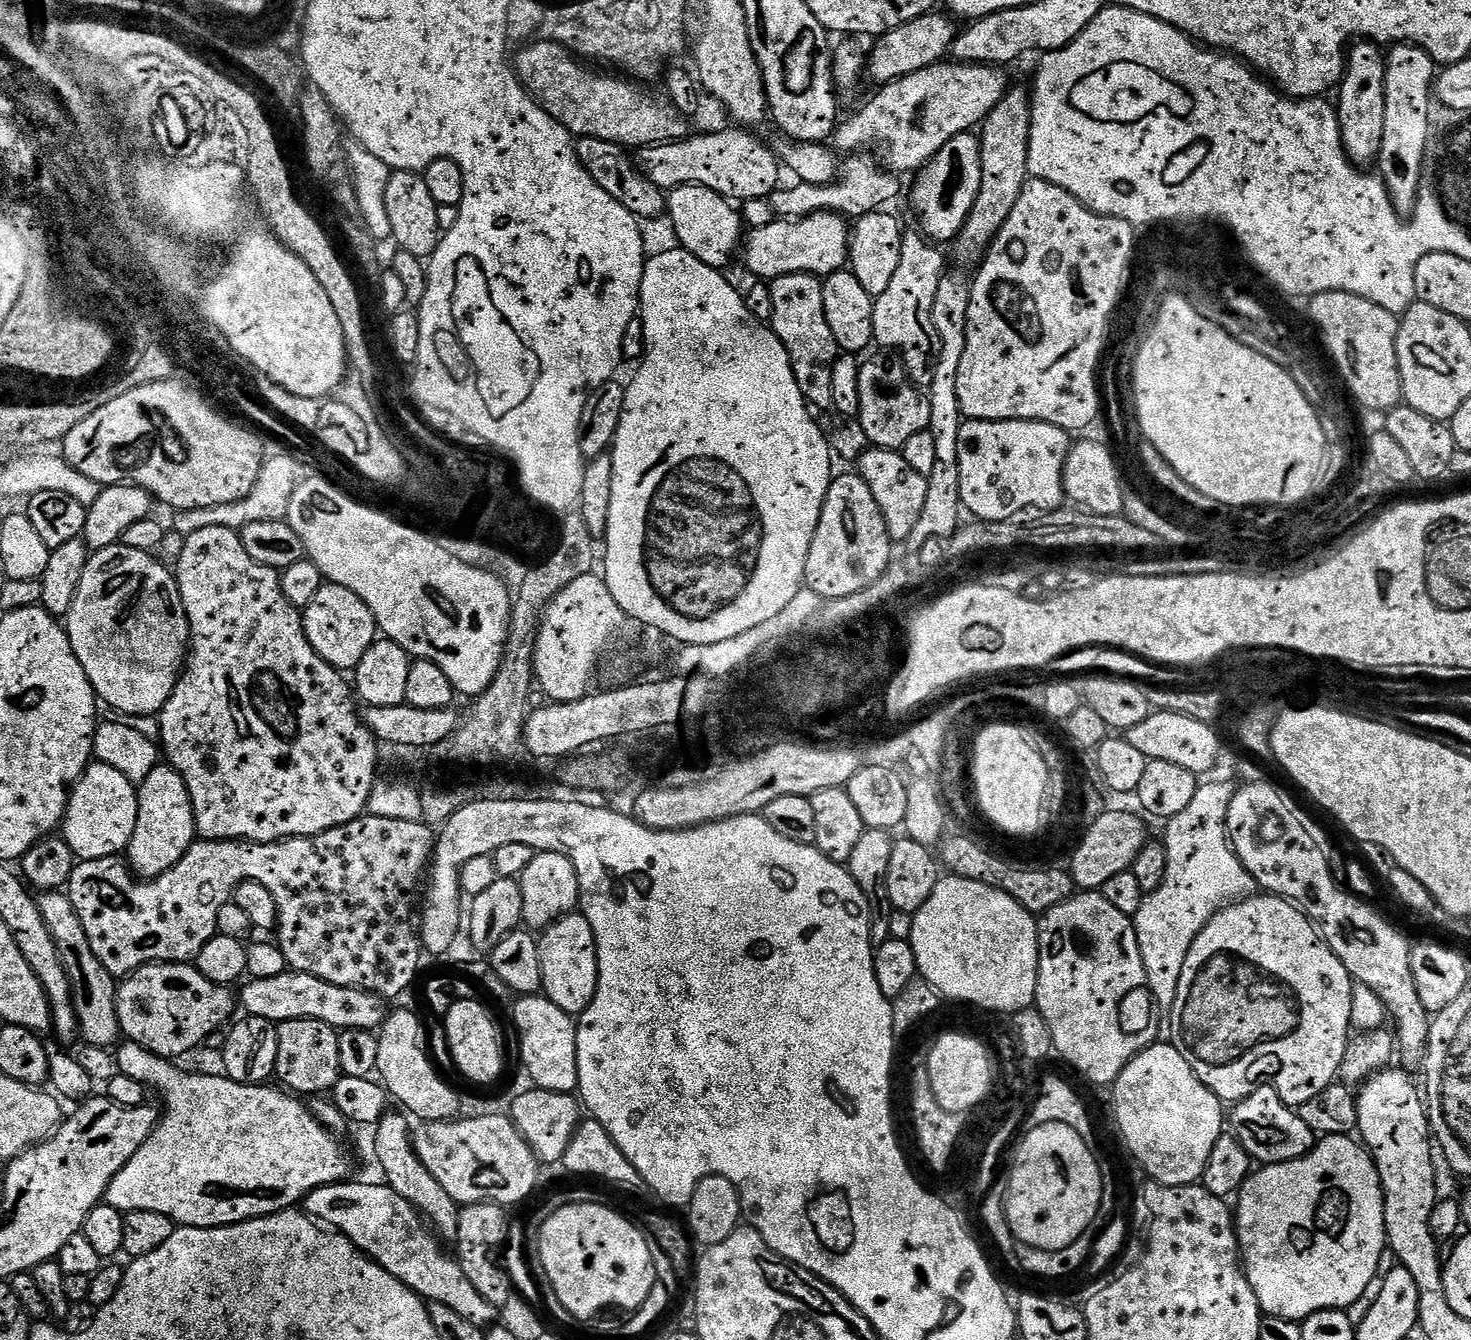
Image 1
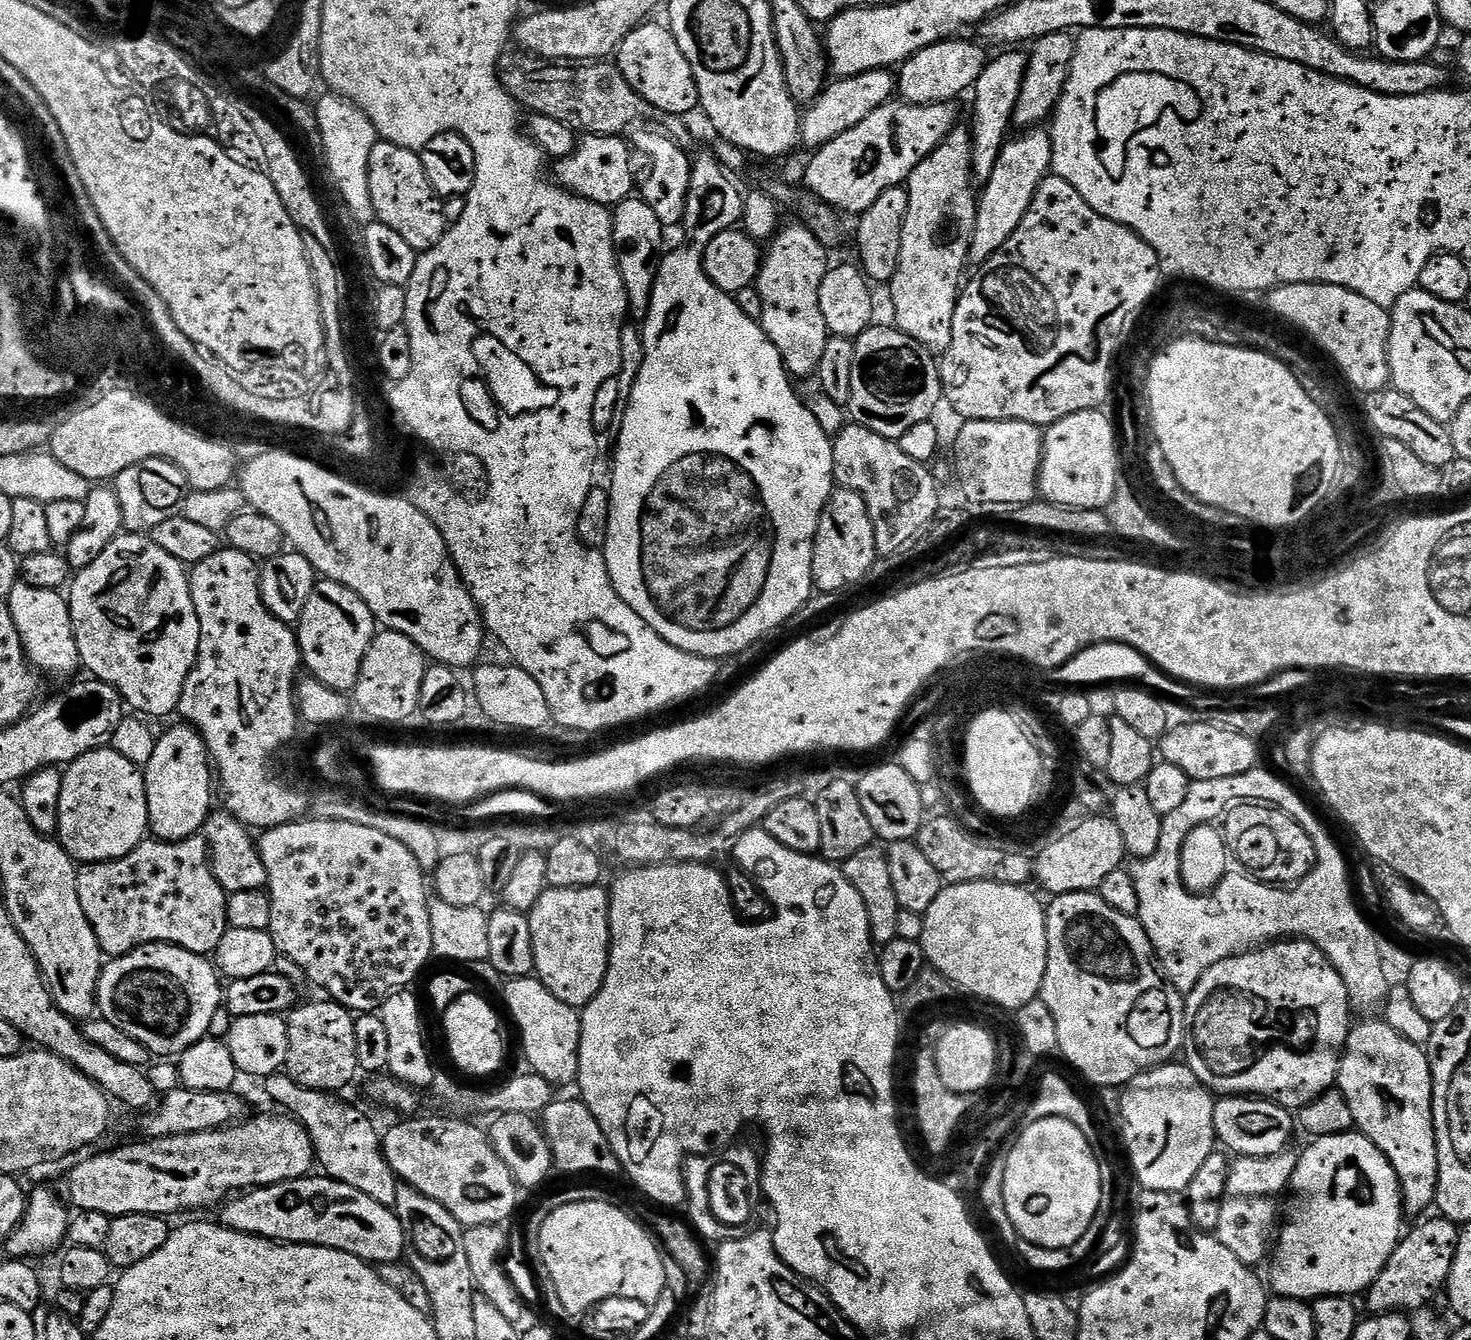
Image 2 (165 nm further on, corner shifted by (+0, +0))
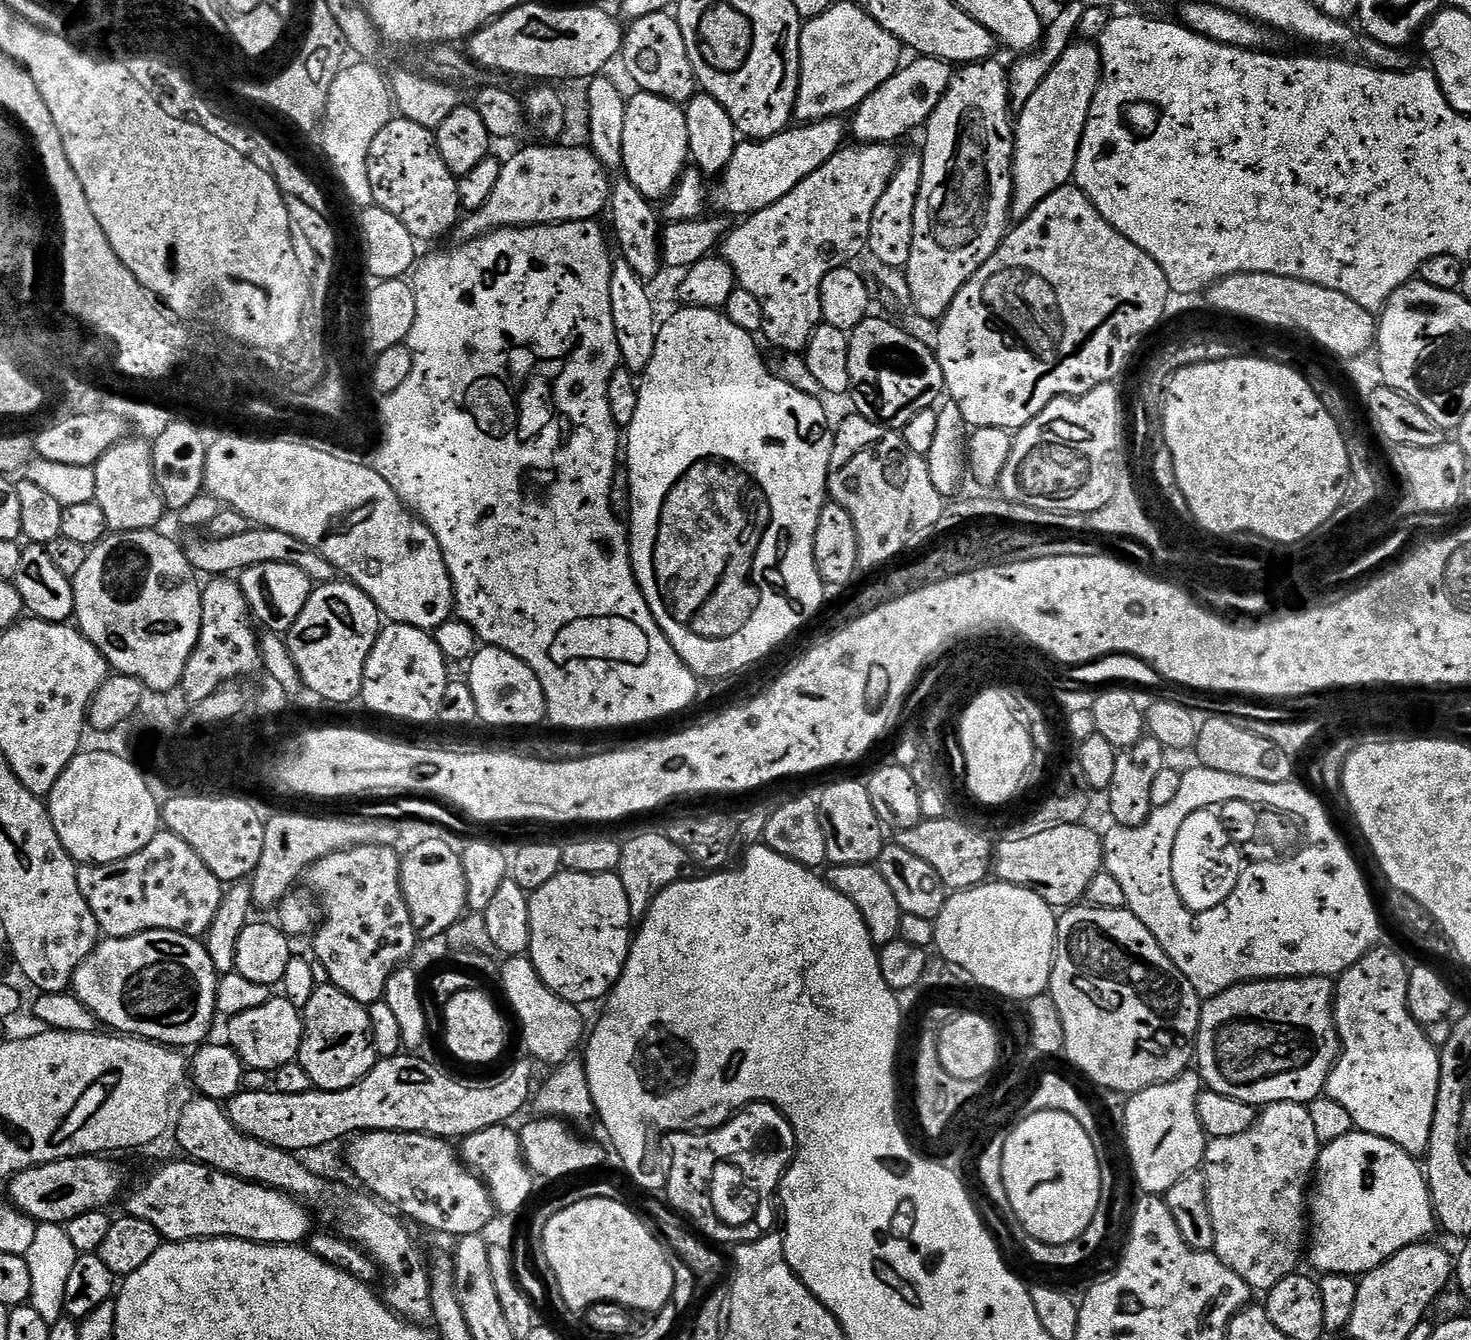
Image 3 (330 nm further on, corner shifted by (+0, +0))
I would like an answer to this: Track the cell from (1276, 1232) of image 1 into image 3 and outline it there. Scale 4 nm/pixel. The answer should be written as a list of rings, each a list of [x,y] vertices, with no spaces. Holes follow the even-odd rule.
[[[1353,1130],[1350,1134],[1346,1134],[1342,1138],[1338,1138],[1334,1142],[1321,1147],[1320,1161],[1316,1163],[1314,1173],[1314,1191],[1310,1196],[1310,1247],[1306,1252],[1307,1259],[1309,1261],[1312,1259],[1313,1266],[1318,1270],[1317,1273],[1346,1274],[1347,1276],[1359,1278],[1364,1273],[1382,1266],[1382,1262],[1386,1262],[1394,1254],[1398,1254],[1398,1250],[1402,1250],[1411,1244],[1427,1241],[1431,1237],[1428,1235],[1435,1228],[1438,1228],[1438,1219],[1432,1204],[1432,1192],[1428,1188],[1428,1178],[1425,1169],[1422,1167],[1421,1161],[1417,1157],[1410,1155],[1406,1150],[1402,1150],[1402,1146],[1398,1146],[1386,1138],[1378,1138],[1369,1132]]]

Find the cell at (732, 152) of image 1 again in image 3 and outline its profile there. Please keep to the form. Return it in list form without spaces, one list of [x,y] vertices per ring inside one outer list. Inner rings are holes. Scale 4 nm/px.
[[[539,142],[529,148],[520,148],[507,161],[500,165],[498,186],[494,186],[494,194],[486,198],[486,202],[477,212],[467,213],[454,229],[457,241],[476,240],[487,232],[495,232],[498,228],[533,228],[535,224],[565,224],[566,222],[582,222],[596,220],[605,215],[612,199],[613,181],[608,181],[609,169],[593,154],[591,147],[563,148],[560,142]]]

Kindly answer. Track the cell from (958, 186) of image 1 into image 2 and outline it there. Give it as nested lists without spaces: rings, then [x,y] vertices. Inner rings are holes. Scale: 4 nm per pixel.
[[[1004,50],[1001,56],[996,56],[985,63],[982,74],[978,78],[974,89],[976,95],[976,125],[971,125],[972,134],[972,175],[977,181],[987,182],[990,174],[994,170],[994,166],[998,162],[998,154],[1003,150],[1006,141],[1009,139],[1010,133],[1013,131],[1014,125],[1014,106],[1018,106],[1018,94],[1022,90],[1022,82],[1024,75],[1028,69],[1028,57],[1020,50]]]

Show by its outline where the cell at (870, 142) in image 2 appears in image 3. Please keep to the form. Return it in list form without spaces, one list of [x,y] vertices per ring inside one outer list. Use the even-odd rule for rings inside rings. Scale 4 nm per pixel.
[[[892,144],[845,146],[810,178],[798,182],[786,198],[766,206],[766,210],[741,219],[722,241],[722,258],[732,267],[739,287],[750,291],[762,304],[766,321],[766,337],[773,349],[781,352],[803,353],[814,330],[823,319],[822,282],[830,270],[859,261],[869,251],[872,238],[872,219],[878,198],[886,190],[898,167],[898,155]]]

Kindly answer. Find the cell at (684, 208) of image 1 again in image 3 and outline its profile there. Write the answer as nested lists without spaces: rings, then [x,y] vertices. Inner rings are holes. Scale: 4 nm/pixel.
[[[633,91],[633,96],[627,97],[626,127],[622,134],[622,154],[624,163],[622,170],[626,179],[633,184],[643,196],[653,202],[667,201],[675,191],[680,177],[684,175],[690,164],[690,134],[687,132],[687,114],[685,109],[672,100],[660,98],[658,94]]]

